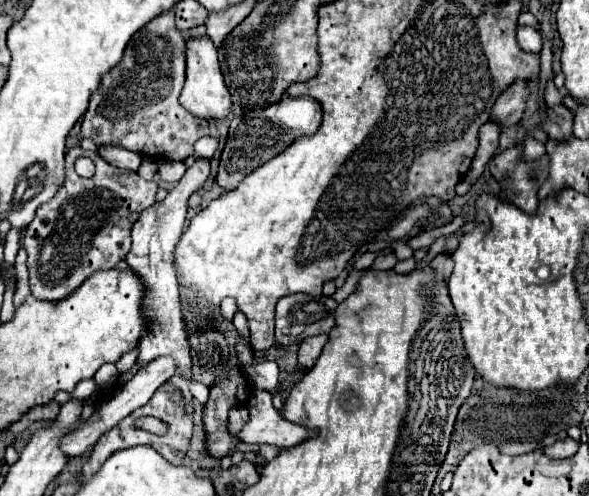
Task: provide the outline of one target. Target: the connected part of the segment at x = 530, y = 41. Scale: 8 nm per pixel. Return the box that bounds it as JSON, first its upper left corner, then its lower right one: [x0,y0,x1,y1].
[517,26,543,54]

